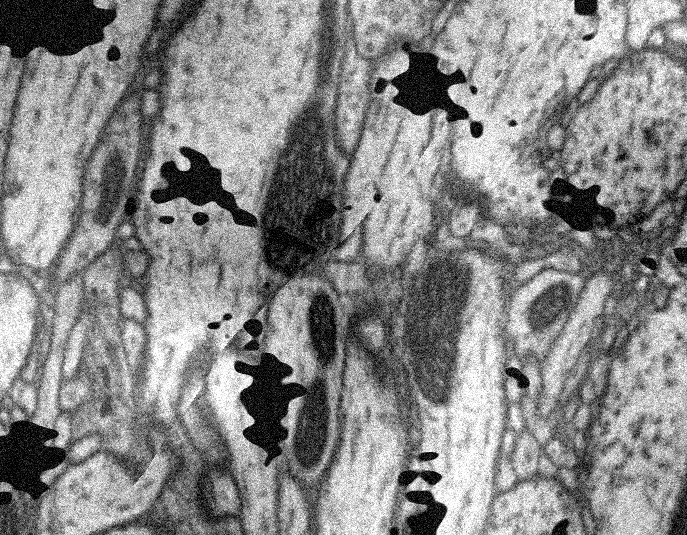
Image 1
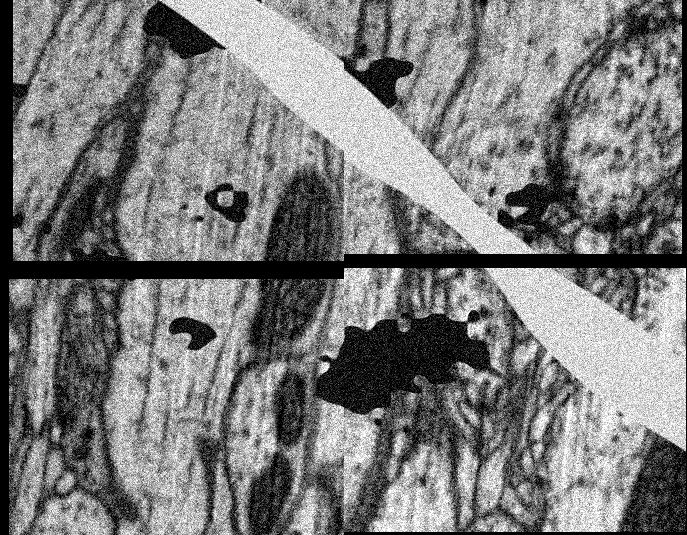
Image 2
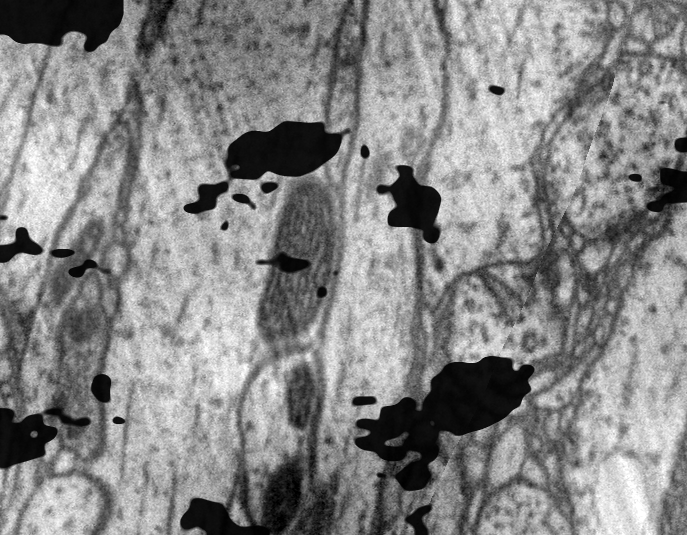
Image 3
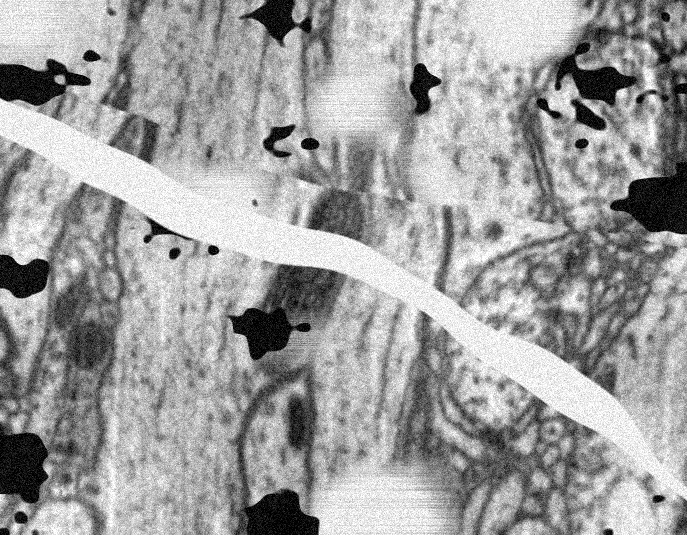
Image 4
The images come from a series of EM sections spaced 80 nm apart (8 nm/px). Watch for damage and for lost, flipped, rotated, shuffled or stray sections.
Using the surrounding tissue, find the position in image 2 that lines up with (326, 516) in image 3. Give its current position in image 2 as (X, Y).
(312, 534)

